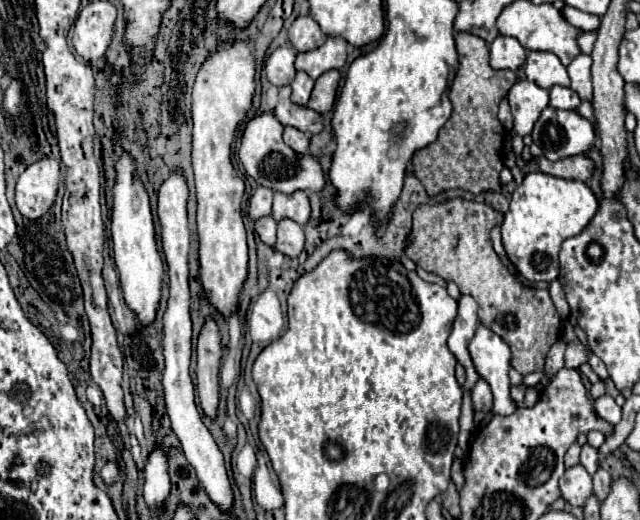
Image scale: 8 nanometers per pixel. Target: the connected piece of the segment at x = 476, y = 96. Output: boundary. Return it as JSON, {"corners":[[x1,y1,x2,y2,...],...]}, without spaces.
{"corners":[[458,32,456,48,458,48,458,56,460,56,460,68,448,90,448,98,452,102,452,116,442,126,438,140,416,150,414,158,412,158,414,174,422,180,422,184,426,186,430,196,434,196,442,190,448,190,448,188,462,188,472,194,480,194,480,192,488,192,488,190,498,192,500,190,500,170,504,168,504,162,502,162,504,136,502,136,502,126,496,118,496,112,498,112,500,100,506,96,506,92,516,82,516,76,512,70,494,70,488,62,488,44,474,34]]}

